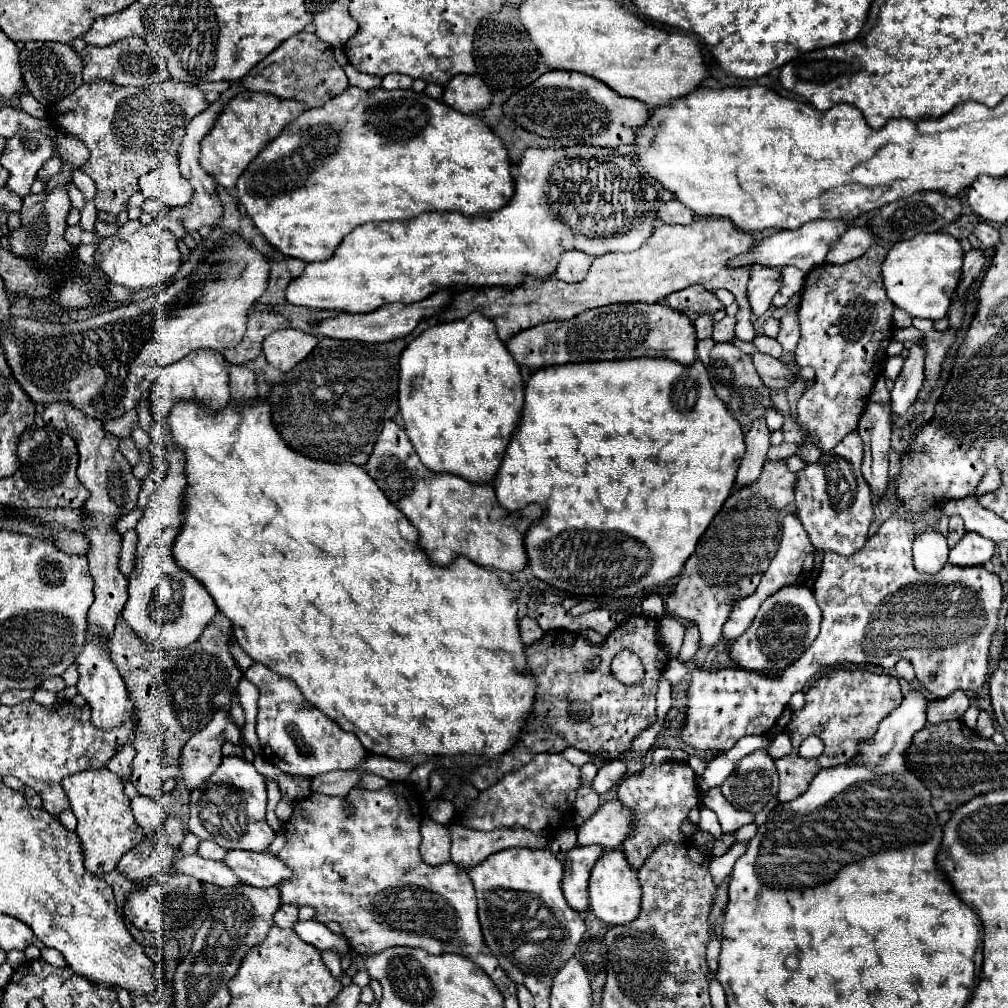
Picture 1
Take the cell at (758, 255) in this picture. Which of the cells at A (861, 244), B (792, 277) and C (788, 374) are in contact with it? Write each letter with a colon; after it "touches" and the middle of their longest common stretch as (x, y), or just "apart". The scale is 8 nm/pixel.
A: touches (834, 242)
B: touches (794, 266)
C: apart

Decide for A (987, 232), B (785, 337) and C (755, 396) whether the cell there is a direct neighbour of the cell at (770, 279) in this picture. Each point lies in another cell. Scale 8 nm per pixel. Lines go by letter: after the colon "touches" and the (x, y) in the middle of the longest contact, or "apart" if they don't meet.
A: apart
B: apart
C: apart

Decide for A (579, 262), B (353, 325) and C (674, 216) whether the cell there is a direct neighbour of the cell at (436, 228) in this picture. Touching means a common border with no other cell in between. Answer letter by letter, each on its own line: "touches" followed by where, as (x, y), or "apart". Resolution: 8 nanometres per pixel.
A: touches (571, 250)
B: touches (395, 301)
C: touches (657, 212)

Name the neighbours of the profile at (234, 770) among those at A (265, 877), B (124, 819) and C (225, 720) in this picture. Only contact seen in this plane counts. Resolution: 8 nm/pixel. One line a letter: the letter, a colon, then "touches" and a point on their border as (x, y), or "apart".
A: touches (247, 850)
B: apart
C: touches (210, 775)

